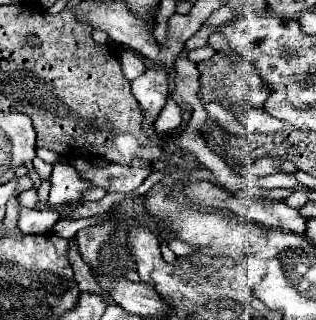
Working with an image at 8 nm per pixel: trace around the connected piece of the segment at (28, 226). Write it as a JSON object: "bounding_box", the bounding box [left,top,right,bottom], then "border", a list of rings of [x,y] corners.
{"bounding_box":[19,208,61,234],"border":[[[21,208],[19,216],[19,230],[27,234],[41,234],[41,232],[51,232],[55,222],[61,218],[61,212],[49,208],[49,210],[31,210],[31,208]]]}

